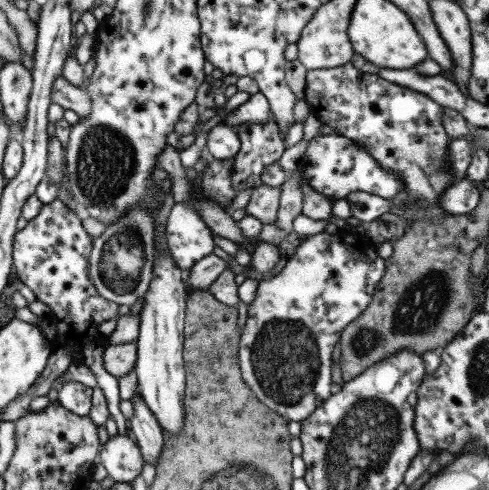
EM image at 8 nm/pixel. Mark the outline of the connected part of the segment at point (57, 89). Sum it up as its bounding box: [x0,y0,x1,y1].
[51,75,91,117]

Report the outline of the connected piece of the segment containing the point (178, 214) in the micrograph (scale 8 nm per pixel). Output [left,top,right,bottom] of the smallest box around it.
[165,203,218,270]

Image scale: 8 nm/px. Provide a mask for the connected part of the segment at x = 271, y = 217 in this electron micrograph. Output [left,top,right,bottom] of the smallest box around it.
[245,184,281,224]

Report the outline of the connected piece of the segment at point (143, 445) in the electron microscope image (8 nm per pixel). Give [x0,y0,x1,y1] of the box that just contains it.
[130,392,164,466]

